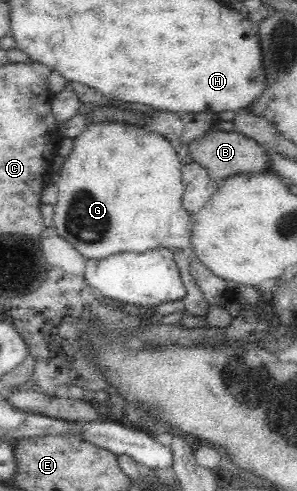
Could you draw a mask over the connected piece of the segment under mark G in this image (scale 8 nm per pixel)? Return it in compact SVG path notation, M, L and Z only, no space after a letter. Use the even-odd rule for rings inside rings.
M110 121L92 122L83 132L78 134L78 137L73 138L73 150L66 157L62 170L59 173L59 181L55 183L58 187L58 196L56 204L51 207L55 211L53 215L53 228L56 229L56 233L62 239L66 240L70 246L74 247L86 259L99 260L116 255L117 253L144 253L145 251L158 248L171 250L174 248L186 249L186 247L191 245L190 237L192 235L193 215L184 209L181 202L184 192L182 166L176 150L162 134L152 132L148 128L144 128L144 126L137 127Z

